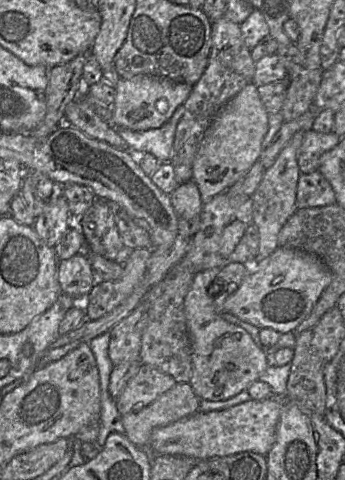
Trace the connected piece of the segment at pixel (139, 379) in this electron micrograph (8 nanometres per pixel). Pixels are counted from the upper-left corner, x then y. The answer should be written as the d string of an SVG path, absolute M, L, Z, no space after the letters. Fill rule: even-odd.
M142 364L116 399L118 412L123 416L138 412L176 385L175 379L150 365Z

